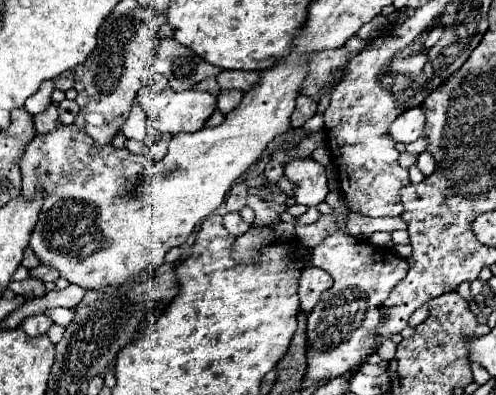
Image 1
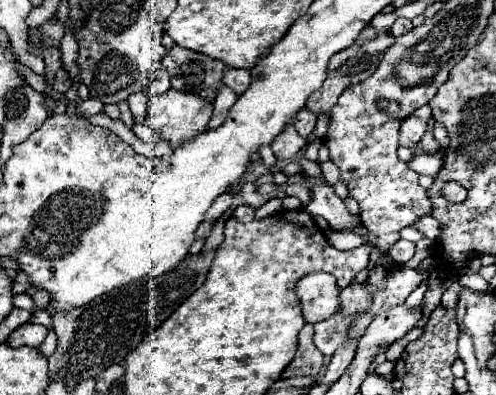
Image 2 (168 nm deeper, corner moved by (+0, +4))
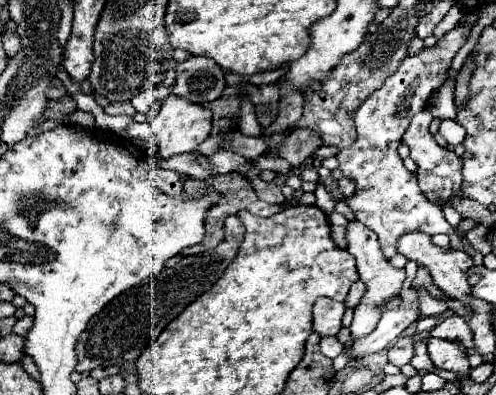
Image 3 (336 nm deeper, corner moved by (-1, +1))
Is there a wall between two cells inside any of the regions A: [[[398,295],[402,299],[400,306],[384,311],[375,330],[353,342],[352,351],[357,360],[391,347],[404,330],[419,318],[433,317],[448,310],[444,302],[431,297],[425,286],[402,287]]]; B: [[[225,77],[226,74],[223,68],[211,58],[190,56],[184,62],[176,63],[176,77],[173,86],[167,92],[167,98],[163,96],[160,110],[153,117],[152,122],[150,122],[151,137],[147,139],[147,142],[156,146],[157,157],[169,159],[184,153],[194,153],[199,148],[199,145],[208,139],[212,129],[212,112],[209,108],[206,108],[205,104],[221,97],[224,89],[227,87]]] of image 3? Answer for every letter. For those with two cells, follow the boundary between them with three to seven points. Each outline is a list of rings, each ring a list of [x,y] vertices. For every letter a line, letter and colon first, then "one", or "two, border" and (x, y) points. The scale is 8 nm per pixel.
A: two, border (412, 288), (416, 308), (422, 316)
B: two, border (169, 91), (191, 102), (204, 105)

